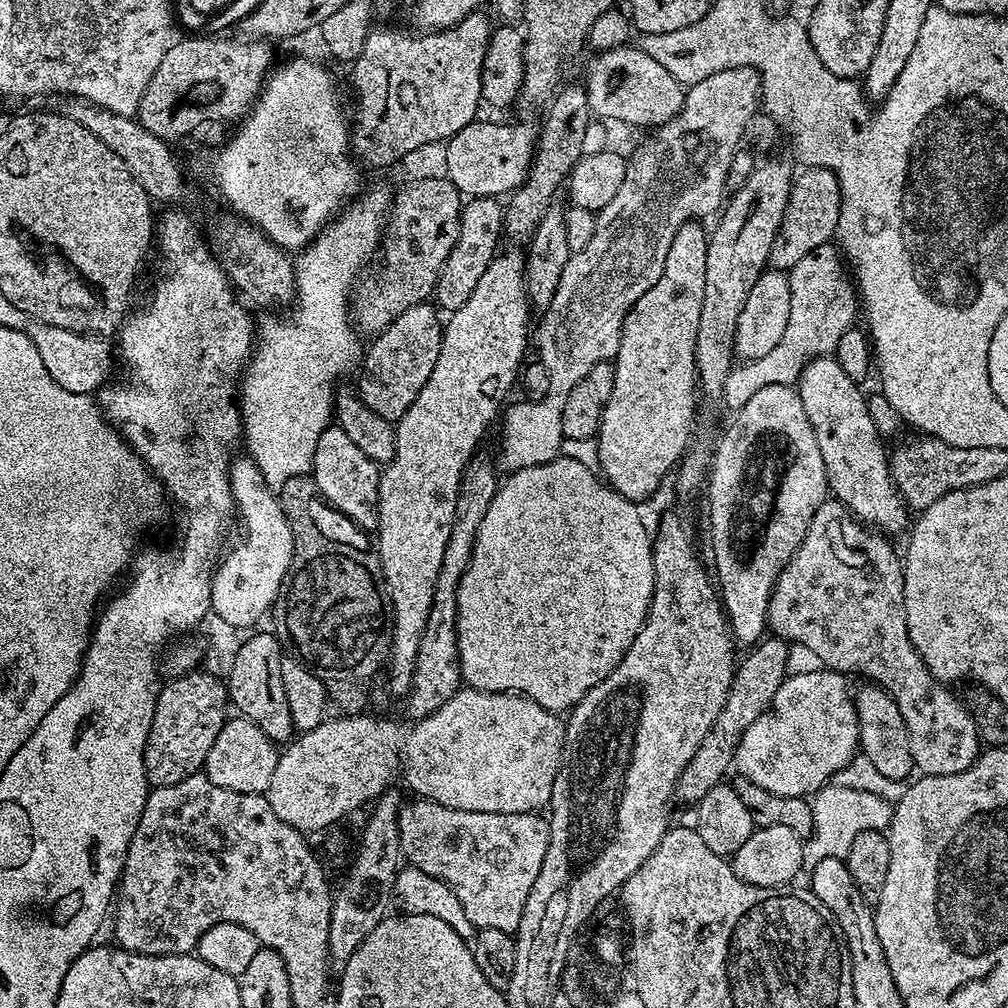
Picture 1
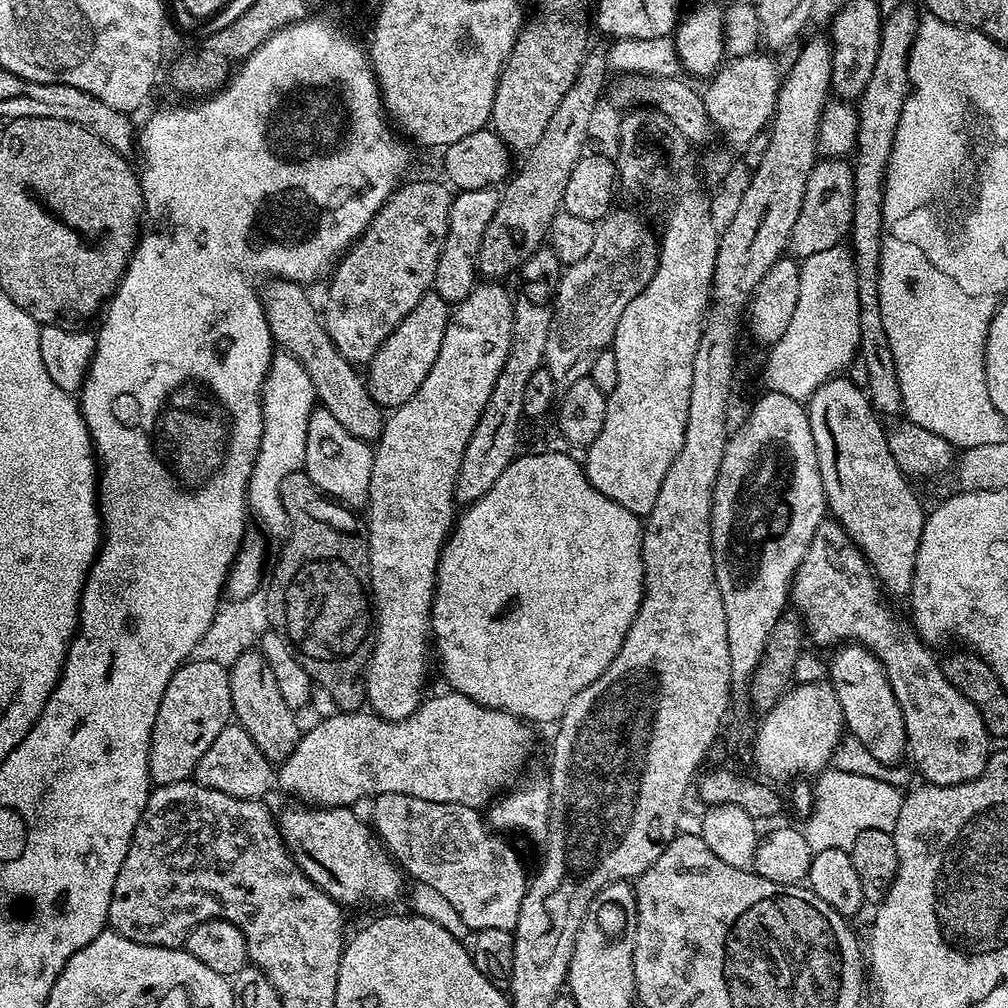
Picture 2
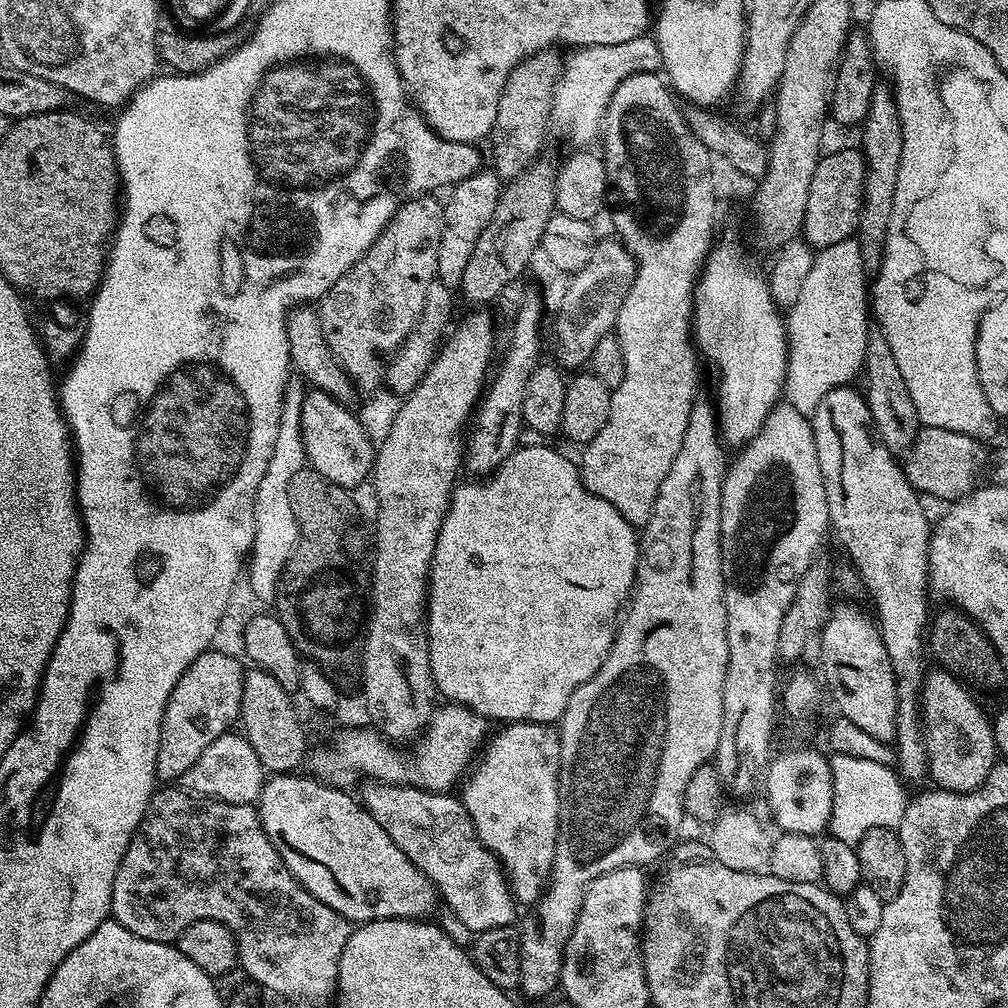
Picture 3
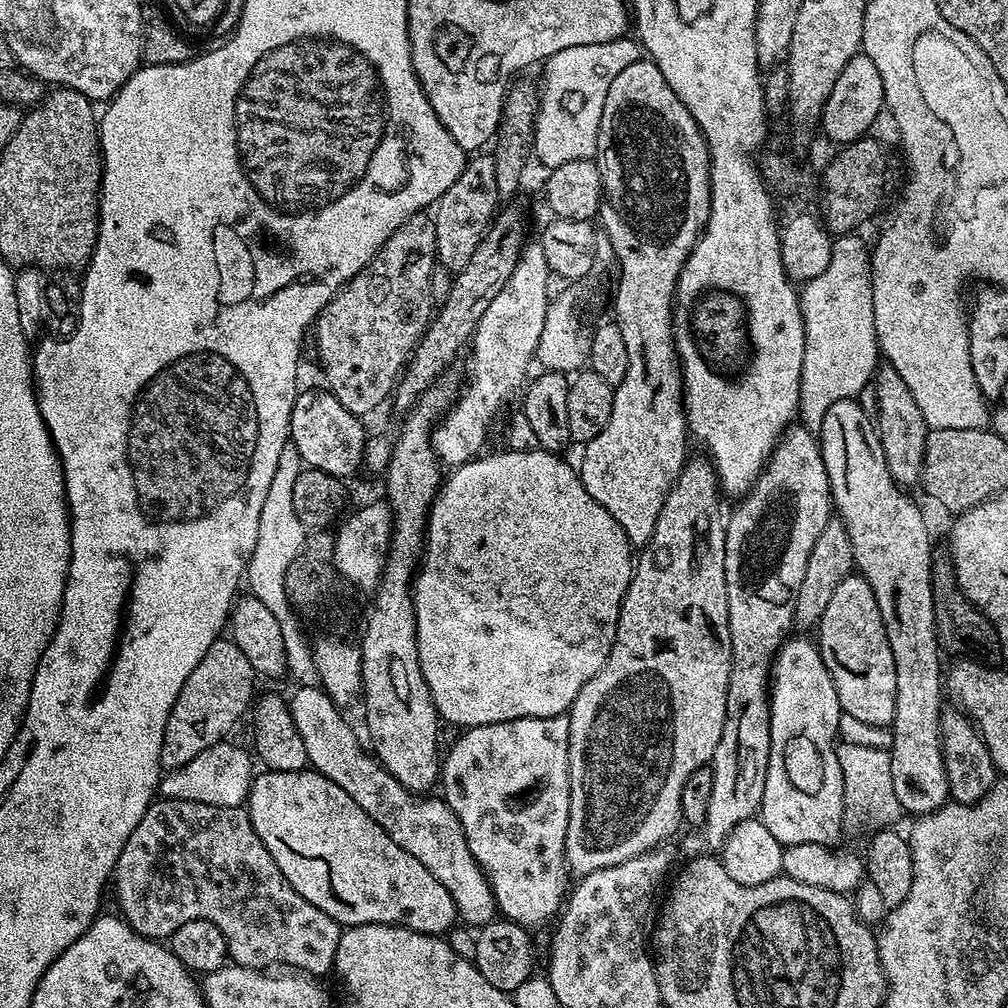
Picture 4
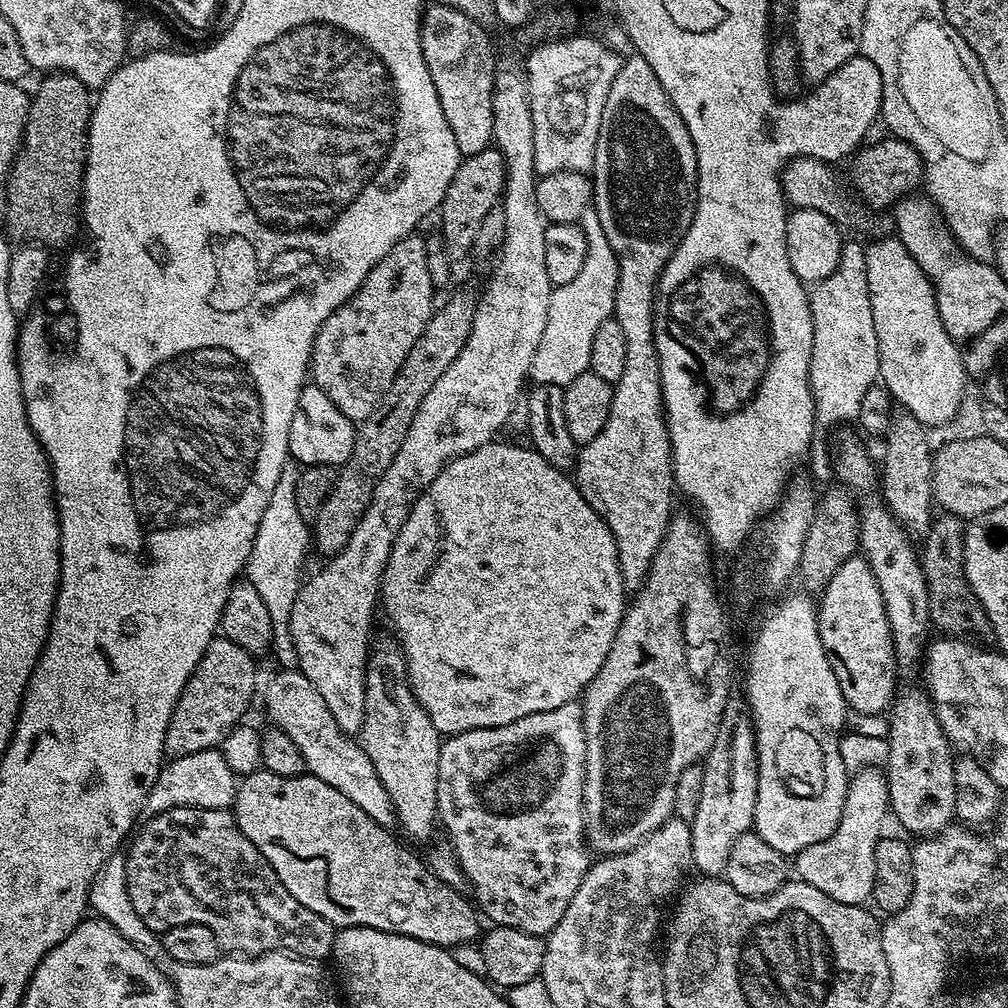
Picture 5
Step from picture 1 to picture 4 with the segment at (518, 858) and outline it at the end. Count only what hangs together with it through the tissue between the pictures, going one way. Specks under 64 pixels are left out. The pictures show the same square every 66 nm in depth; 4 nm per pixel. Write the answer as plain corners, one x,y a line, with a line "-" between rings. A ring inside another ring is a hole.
297,687
295,691
288,700
288,709
294,718
294,726
298,726
298,734
302,734
302,746
306,746
309,765
342,786
342,790
346,790
346,794
350,794
350,798
354,798
354,802
358,802
358,806
362,806
362,810
366,810
366,814
370,814
370,818
374,818
374,822
378,822
378,826
382,826
382,830
386,830
386,834
390,834
390,838
394,838
394,842
398,842
402,850
414,854
414,858
418,858
418,862
422,862
422,866
426,866
426,870
430,870
430,874
434,874
434,878
438,878
438,882
442,882
442,886
450,890
450,898
454,898
459,919
465,925
483,926
497,919
496,899
490,882
478,866
474,854
470,854
470,846
466,842
462,826
448,803
443,798
436,797
435,800
435,795
432,794
414,794
406,790
402,782
395,780
379,760
369,755
366,748
364,753
355,730
344,721
345,713
337,708
336,703
321,687

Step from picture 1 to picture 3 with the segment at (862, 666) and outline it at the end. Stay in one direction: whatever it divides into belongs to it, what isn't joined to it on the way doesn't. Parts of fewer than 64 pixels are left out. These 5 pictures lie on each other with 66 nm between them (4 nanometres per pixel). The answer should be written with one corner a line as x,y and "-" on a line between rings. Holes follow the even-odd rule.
929,671
920,688
920,725
924,727
924,749
928,759
928,776
937,789
945,792
973,792
986,782
990,770
998,762
996,739
992,733
990,716
980,709
980,704
967,692
969,689
951,672

